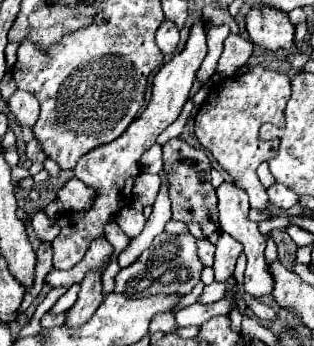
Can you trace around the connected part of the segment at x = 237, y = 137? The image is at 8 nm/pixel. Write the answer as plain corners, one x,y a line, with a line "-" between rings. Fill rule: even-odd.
252,67
246,75
234,75
224,79
220,85
212,85
208,99
202,103
194,117
194,135
198,137
198,141
208,151
212,151
216,161
234,177
234,183
248,191
250,207
262,211
266,219
270,219
270,211
266,207
268,195
262,183
258,181
256,169
260,163
276,157
280,139
262,141
258,137
258,129
264,123
278,125
280,129
284,127
284,105
288,103
288,97
290,79
286,75
264,67

